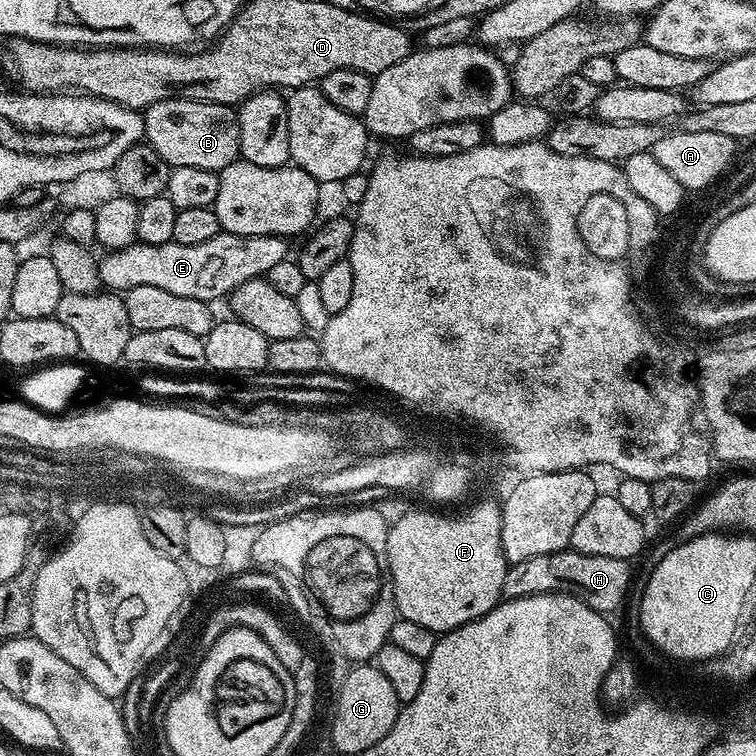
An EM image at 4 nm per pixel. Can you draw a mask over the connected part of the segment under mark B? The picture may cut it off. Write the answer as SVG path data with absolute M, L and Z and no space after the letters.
M171 96L143 109L144 140L165 160L169 168L195 166L198 170L219 173L240 159L237 109L205 100Z

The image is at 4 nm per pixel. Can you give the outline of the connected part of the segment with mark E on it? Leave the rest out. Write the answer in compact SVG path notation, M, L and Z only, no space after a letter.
M221 231L214 234L206 242L198 242L198 246L182 246L171 240L160 246L134 243L125 248L117 248L109 251L105 260L99 261L100 282L105 289L116 294L129 292L134 286L158 286L158 290L166 290L169 294L179 294L181 298L198 298L215 302L223 301L242 282L250 282L267 277L268 271L283 260L289 259L289 241L282 236L271 236L270 234L230 234Z

